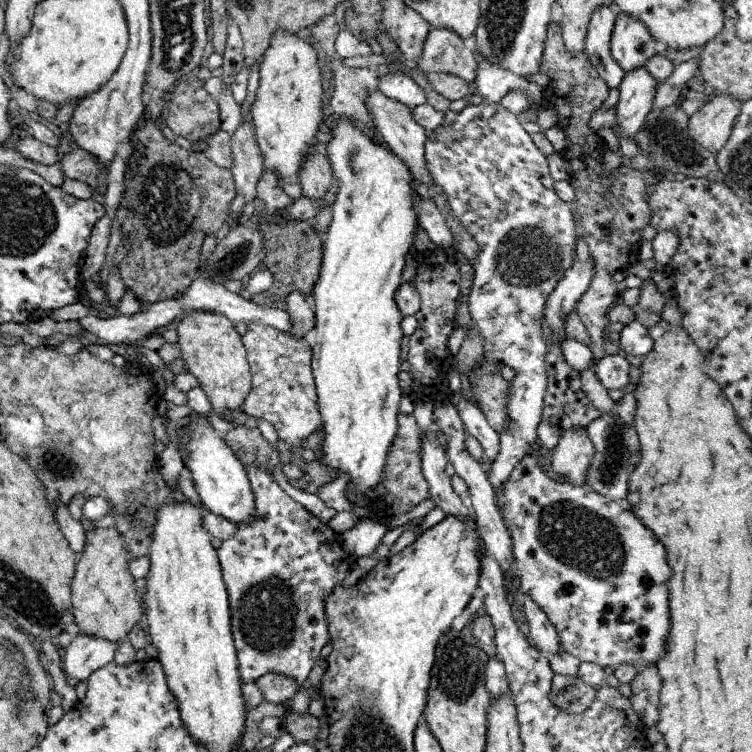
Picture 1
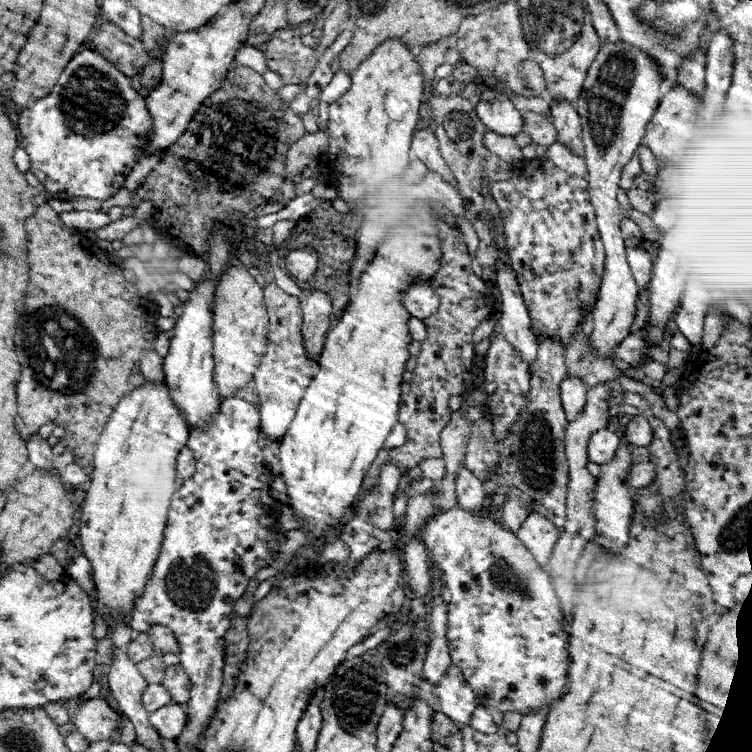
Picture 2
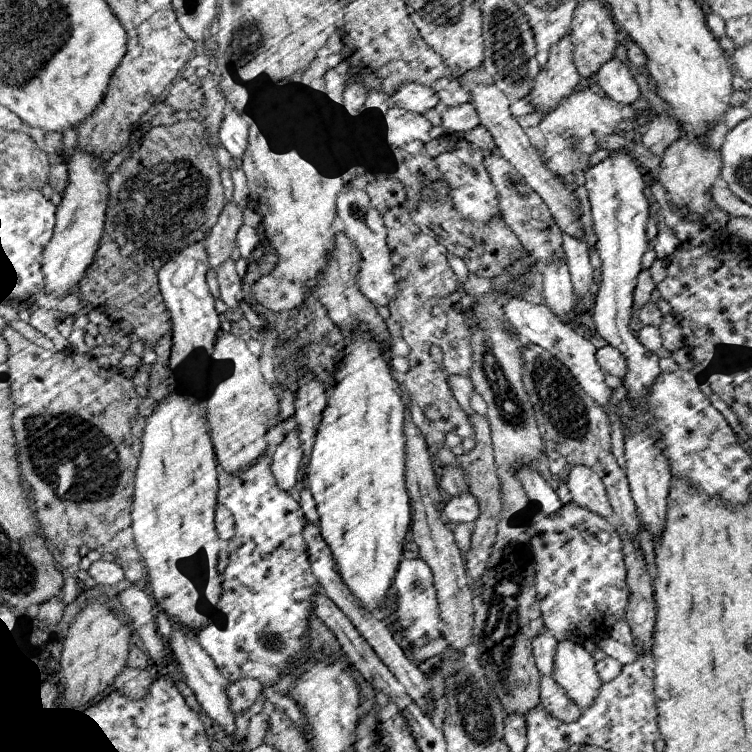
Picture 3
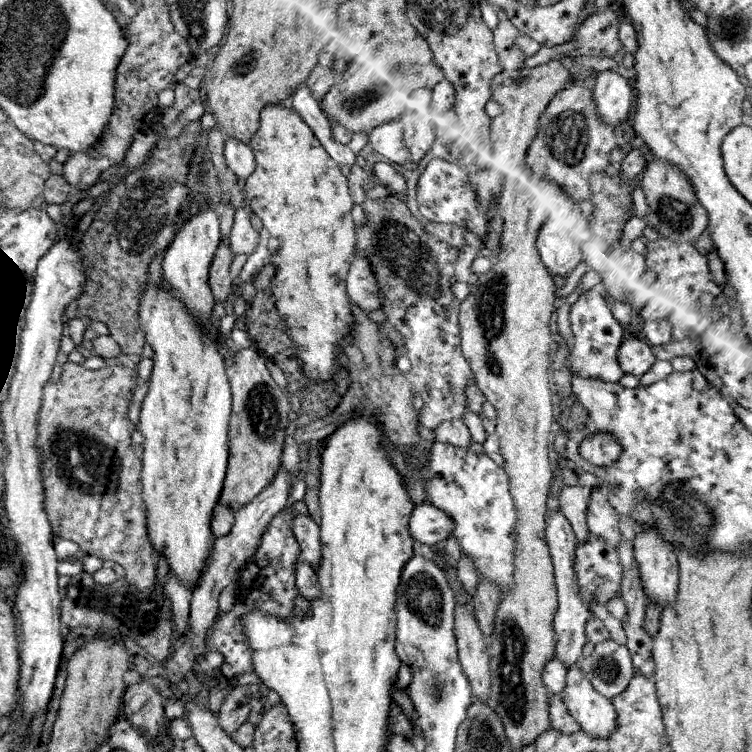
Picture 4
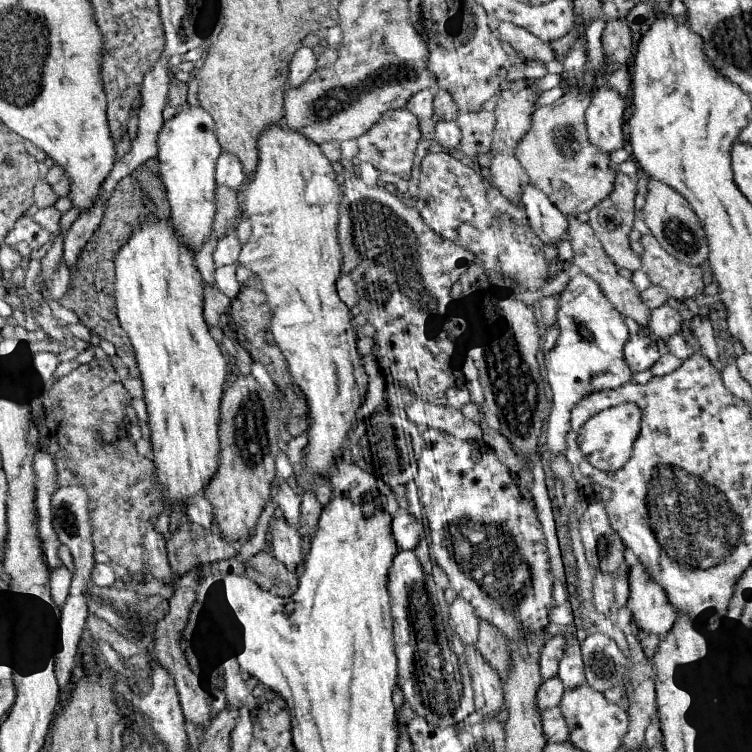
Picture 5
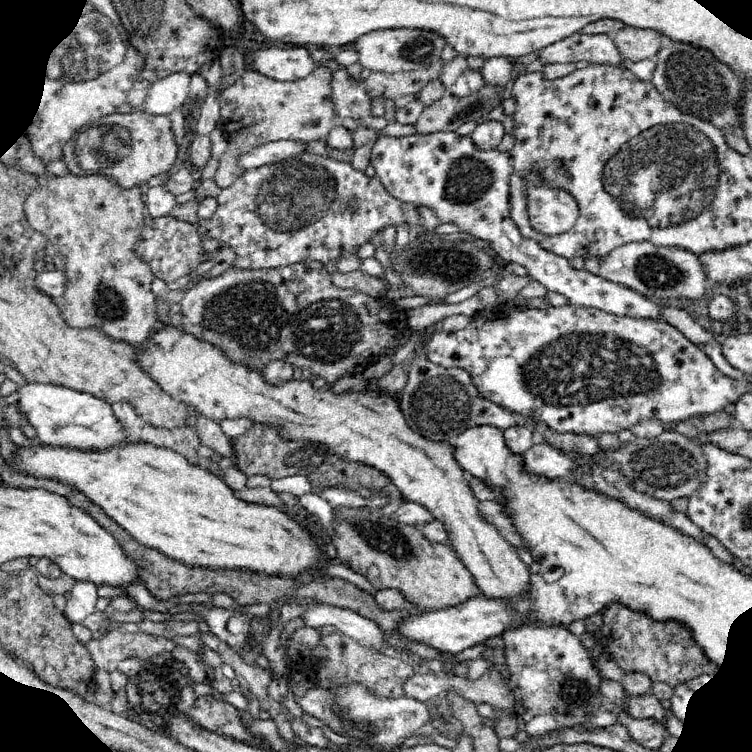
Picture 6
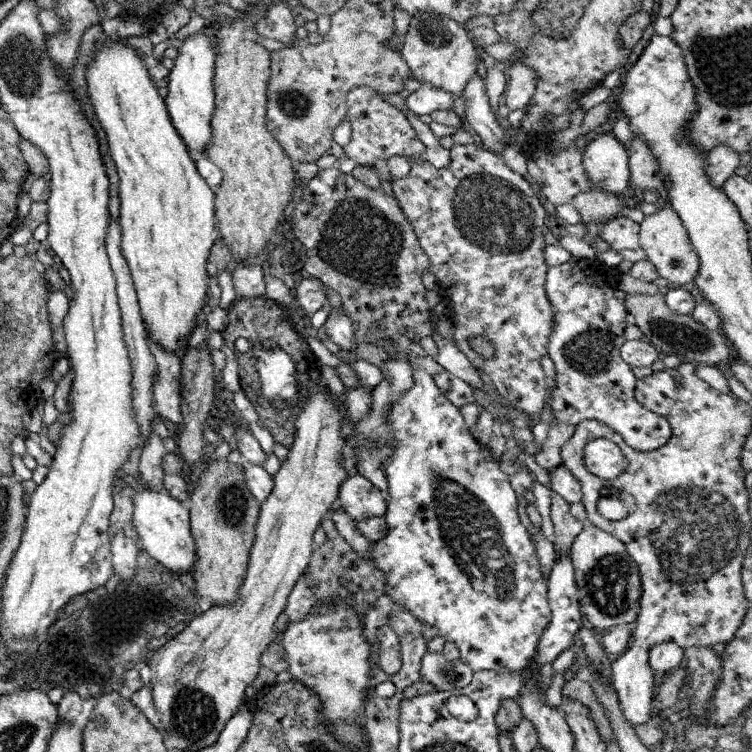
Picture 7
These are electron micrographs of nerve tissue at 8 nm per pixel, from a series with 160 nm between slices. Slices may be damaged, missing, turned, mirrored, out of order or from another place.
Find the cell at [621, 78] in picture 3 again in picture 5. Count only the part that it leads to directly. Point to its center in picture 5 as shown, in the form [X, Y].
[604, 117]

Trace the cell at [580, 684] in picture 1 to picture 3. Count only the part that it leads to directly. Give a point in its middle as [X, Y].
[557, 704]

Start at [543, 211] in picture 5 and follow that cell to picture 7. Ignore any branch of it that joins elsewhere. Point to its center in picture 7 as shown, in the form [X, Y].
[477, 111]

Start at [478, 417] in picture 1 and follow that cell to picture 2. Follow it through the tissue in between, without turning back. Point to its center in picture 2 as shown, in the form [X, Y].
[471, 491]

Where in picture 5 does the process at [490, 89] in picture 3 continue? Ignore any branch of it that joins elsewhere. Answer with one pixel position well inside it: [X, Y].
[589, 257]

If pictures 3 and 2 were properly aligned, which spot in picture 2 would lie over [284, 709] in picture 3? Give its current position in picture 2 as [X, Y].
[178, 659]

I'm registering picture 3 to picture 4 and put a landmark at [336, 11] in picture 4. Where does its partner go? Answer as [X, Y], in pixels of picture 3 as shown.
[341, 13]

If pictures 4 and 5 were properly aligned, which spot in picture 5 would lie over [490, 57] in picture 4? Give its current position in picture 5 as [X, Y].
[494, 60]

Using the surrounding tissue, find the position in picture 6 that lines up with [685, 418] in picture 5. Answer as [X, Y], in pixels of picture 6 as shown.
[565, 128]

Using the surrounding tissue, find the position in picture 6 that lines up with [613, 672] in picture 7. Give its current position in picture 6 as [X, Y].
[750, 316]

